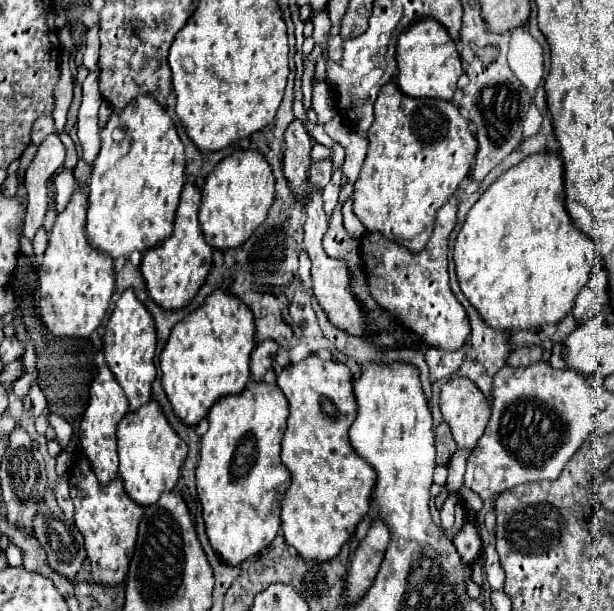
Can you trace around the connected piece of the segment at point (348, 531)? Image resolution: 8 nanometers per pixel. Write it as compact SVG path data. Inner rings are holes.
M310 356L302 362L290 364L282 374L278 374L276 384L284 392L290 404L288 428L282 440L282 462L292 474L292 484L282 502L282 532L286 544L292 546L306 560L334 560L340 554L342 544L346 544L360 520L368 514L370 500L376 486L376 472L366 464L352 448L348 430L356 418L356 406L352 396L352 372L334 360L320 360Z

